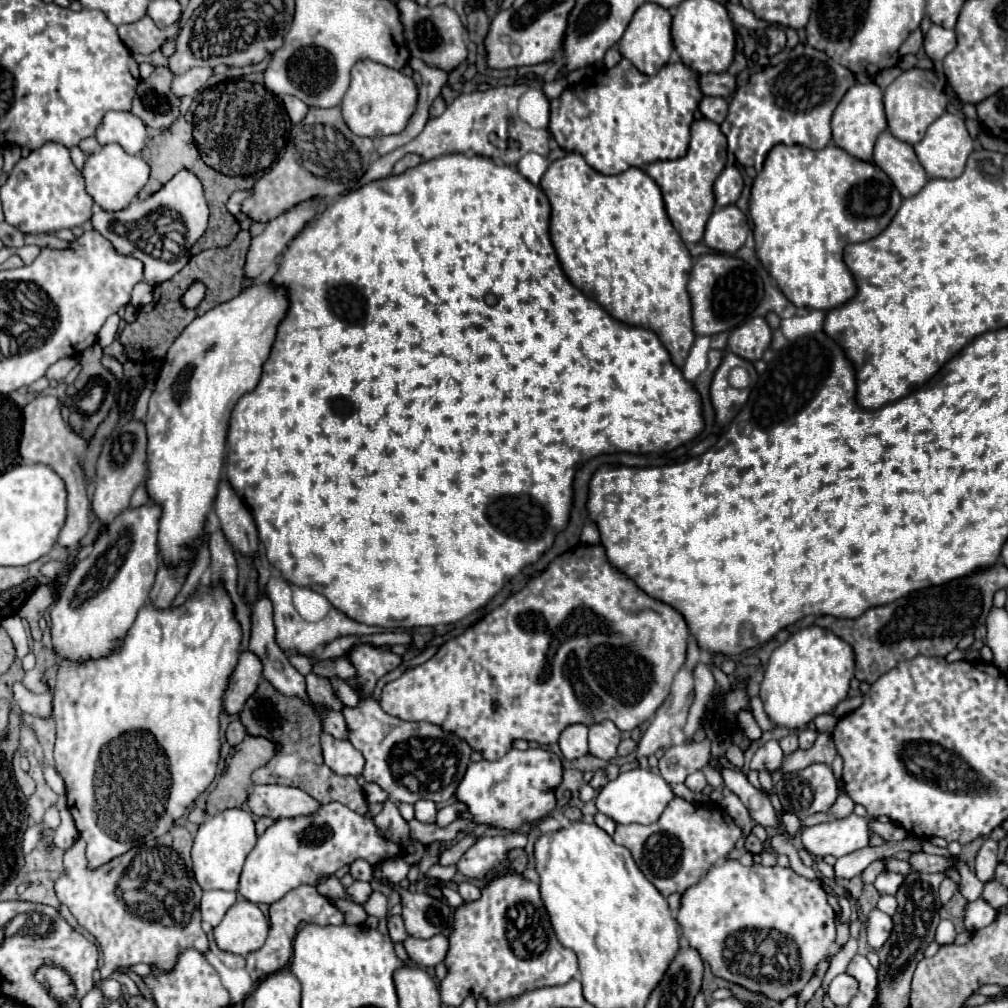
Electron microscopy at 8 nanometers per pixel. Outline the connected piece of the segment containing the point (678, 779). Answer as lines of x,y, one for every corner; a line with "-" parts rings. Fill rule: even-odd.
710,739
704,741
692,741
690,745
678,745
678,747
668,747
666,753
658,761
660,775
668,783
684,783
684,779
700,771
702,767
708,765
710,757

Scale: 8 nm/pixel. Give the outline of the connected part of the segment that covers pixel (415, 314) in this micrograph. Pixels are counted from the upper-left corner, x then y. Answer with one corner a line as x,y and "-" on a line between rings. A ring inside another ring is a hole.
442,155
430,161
424,161
412,169
406,169
402,175
392,175
380,181
372,181
356,191
350,191
342,195
336,203
324,209
324,213
318,215
316,221
306,223
306,227
300,231
300,235
286,247
282,261
278,263
278,271
270,279
270,283
278,289
286,289
288,293
288,313
278,325
276,341
272,345
272,351
264,363
260,383
256,389
236,403
230,415
230,427
228,427
228,455
226,455
226,479
230,487
236,491
236,495
250,507
250,513
254,517
260,543
266,549
268,563
282,573
282,577
290,585
308,587
316,593
322,593
336,609
346,613
354,621
362,621
366,625
378,625
386,629
412,629
412,627
428,627
428,625
440,625
440,623
458,623
466,615
474,613
476,609
484,607
514,575
522,571
524,565
534,563
540,559
540,555
552,545
558,531
562,531
568,523
568,513
572,505
572,479
574,471
580,463
602,455
602,453
664,453
670,452
677,447
685,445
694,440
694,437
704,429
702,419
702,405
698,391
684,379
682,371
670,361
668,351
656,337
656,333
642,329
642,327
630,327
614,317
610,317
596,301
582,295
580,289
576,289
568,277
564,275
560,261
556,257
556,251
550,241
548,233
550,223
550,201
546,193
530,185
526,177
518,175
518,171
510,169
508,165
496,165
492,159
480,157
480,155

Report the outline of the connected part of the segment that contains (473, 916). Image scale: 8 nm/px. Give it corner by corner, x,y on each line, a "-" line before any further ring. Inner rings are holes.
510,871
494,875
482,887
480,899
456,907
444,965
448,975
440,983
440,997
448,1007
458,1007
468,995
498,1005
526,991
564,985
578,975
576,953
556,939
540,899
540,885

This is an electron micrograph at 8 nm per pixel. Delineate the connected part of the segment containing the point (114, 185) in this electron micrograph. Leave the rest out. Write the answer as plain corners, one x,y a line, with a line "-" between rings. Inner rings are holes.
108,143
100,147
100,151
94,151
88,155
84,169
82,169
84,181
86,181
86,191
88,195
106,211
118,211
124,209
132,199
136,199
138,191
142,185
148,181
150,167
146,161
138,155
128,155
118,143

